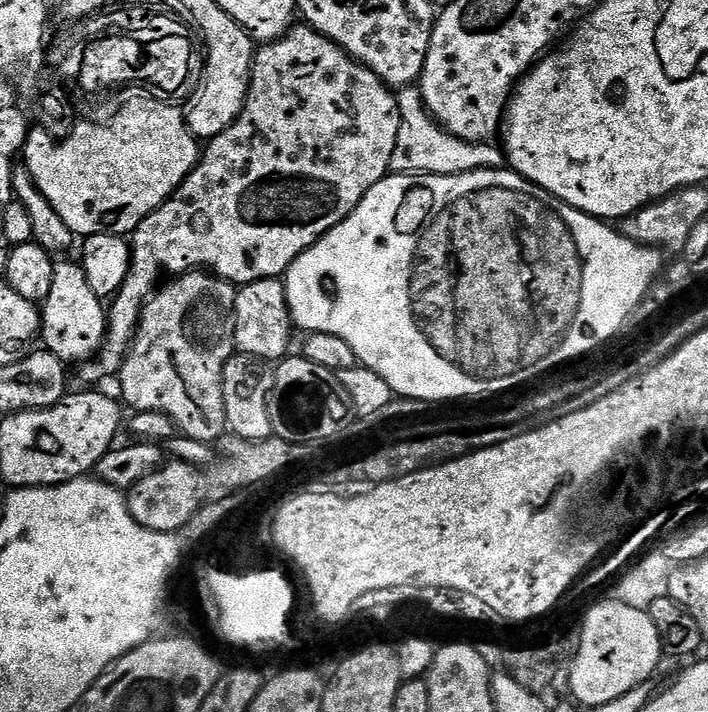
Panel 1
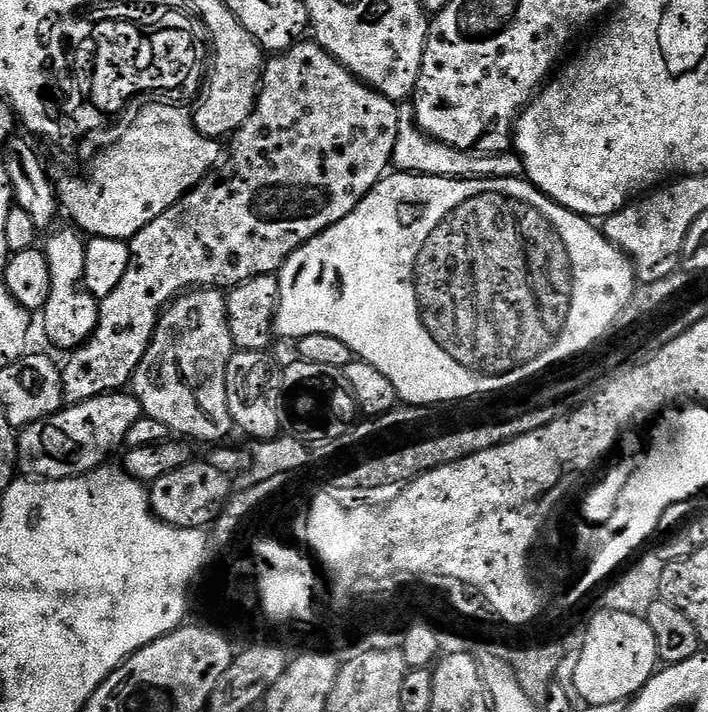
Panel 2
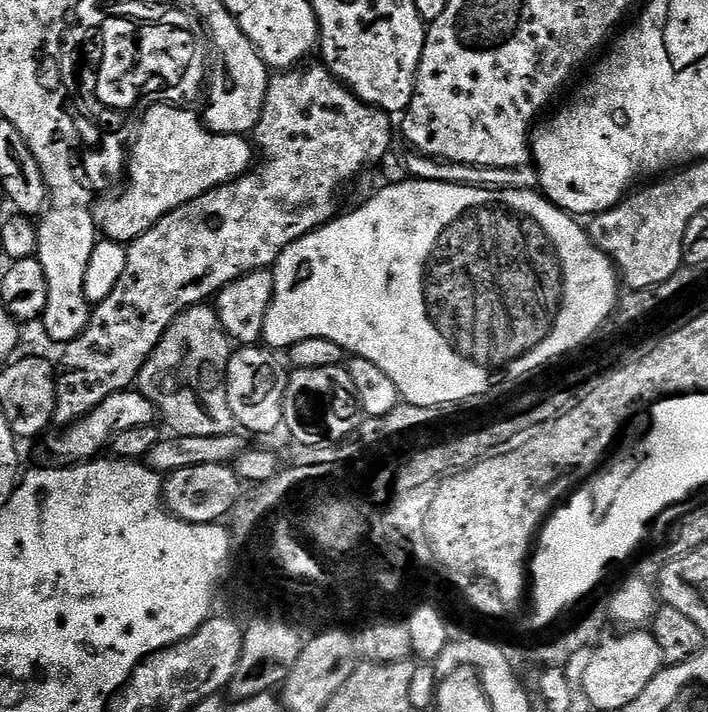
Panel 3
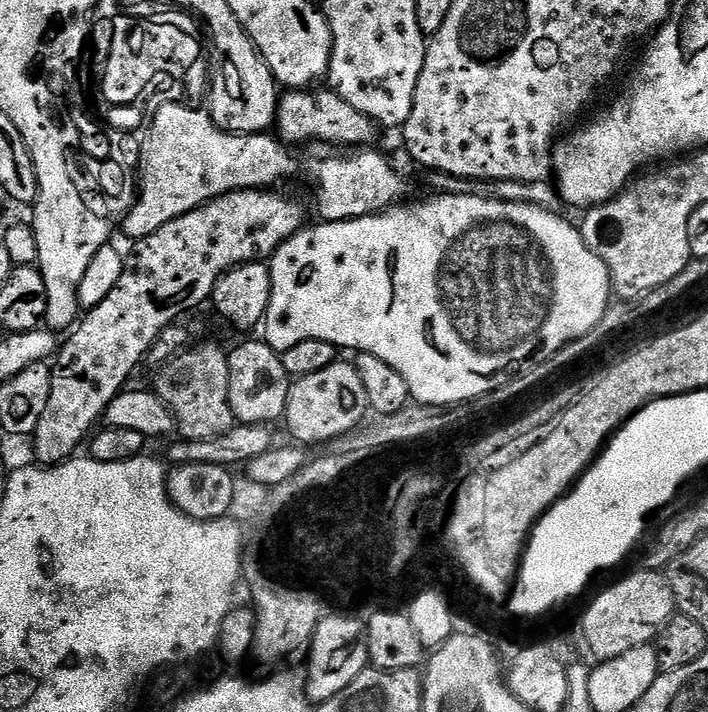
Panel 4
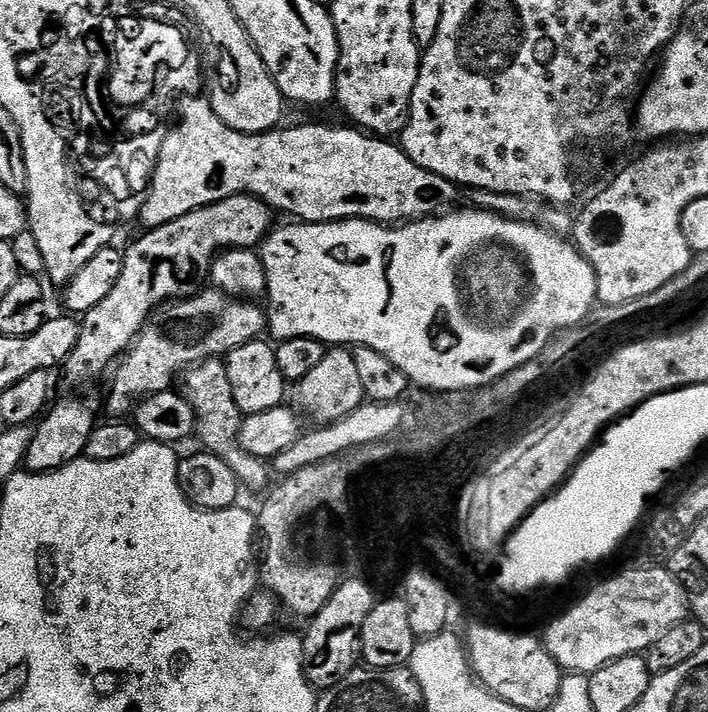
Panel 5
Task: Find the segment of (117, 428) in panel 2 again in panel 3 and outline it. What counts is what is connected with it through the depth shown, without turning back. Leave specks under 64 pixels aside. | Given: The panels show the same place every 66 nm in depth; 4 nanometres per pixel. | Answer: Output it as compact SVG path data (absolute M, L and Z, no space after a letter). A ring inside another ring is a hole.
M125 390L110 394L98 406L80 420L73 424L61 427L44 444L44 452L49 456L51 463L56 466L71 466L74 464L86 464L89 460L95 460L100 452L109 447L110 441L117 432L123 428L147 428L157 419L156 407L146 399L138 390Z

